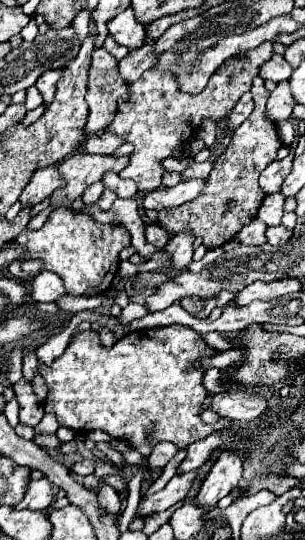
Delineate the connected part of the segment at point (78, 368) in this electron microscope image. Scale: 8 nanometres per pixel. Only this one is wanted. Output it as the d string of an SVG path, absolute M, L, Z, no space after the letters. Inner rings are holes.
M183 325L133 331L119 339L111 349L101 345L95 331L83 331L65 349L65 353L53 361L53 365L39 367L39 373L49 387L45 411L57 413L59 425L69 427L75 433L89 433L95 429L107 431L113 439L127 441L143 457L149 457L153 447L161 441L171 441L179 451L185 451L191 443L233 425L231 419L219 419L213 425L201 421L205 401L203 359L213 355L215 351L203 341L203 337Z

